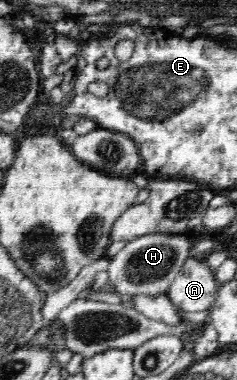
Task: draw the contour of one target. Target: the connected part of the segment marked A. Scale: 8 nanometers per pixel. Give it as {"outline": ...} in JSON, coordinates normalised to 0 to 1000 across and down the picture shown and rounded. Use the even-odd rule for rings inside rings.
{"outline":[[[810,674],[738,726],[696,774],[747,816],[882,818],[916,787],[920,753],[907,713],[873,700],[865,682],[827,684]]]}

